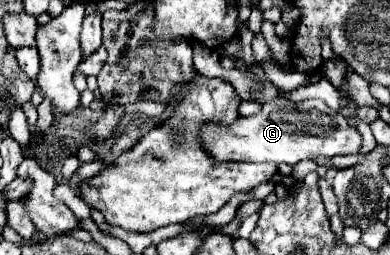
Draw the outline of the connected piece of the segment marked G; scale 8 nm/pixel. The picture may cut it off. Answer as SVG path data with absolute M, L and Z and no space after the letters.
M276 96L274 100L266 102L264 108L250 118L238 118L234 124L218 126L208 124L200 128L204 148L216 160L238 160L238 162L286 162L290 166L298 164L300 160L314 160L324 156L346 156L358 154L362 148L360 132L348 124L348 118L340 112L322 114L316 110L300 112L296 110L294 102Z

